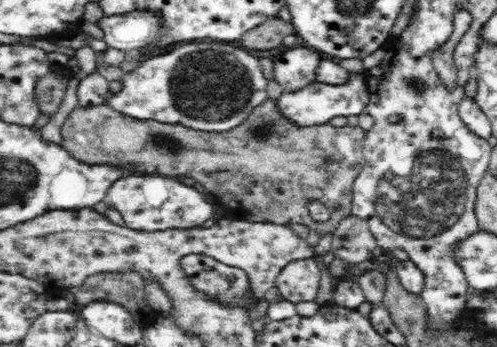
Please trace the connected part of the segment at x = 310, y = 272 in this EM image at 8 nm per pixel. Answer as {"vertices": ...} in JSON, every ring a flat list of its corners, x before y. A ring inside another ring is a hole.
{"vertices":[[314,258,298,259,283,267,276,277,275,286,281,297,291,303,314,301,319,289,320,273]]}

